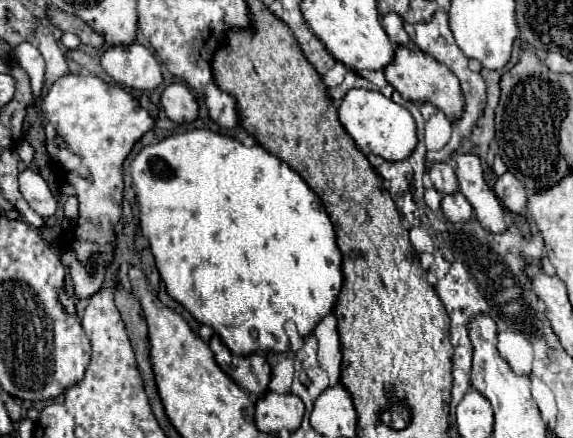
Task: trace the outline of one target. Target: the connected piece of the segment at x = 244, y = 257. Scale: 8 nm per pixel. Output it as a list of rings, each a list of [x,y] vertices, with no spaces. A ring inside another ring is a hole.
[[[192,129],[186,133],[170,135],[158,141],[156,145],[146,145],[131,163],[131,177],[134,181],[132,185],[136,191],[136,199],[138,199],[138,209],[140,209],[140,231],[144,233],[143,236],[148,237],[156,267],[160,271],[160,277],[166,285],[168,295],[176,299],[180,305],[184,305],[198,323],[210,325],[234,355],[250,355],[258,351],[286,353],[290,349],[290,341],[284,331],[284,323],[288,319],[296,323],[300,337],[308,337],[312,329],[328,313],[332,313],[338,301],[342,283],[344,283],[342,253],[336,245],[336,233],[334,233],[332,221],[320,197],[306,185],[306,181],[294,169],[282,163],[278,157],[270,155],[264,147],[260,145],[246,147],[238,139],[222,135],[222,133],[214,133],[210,129]]]

